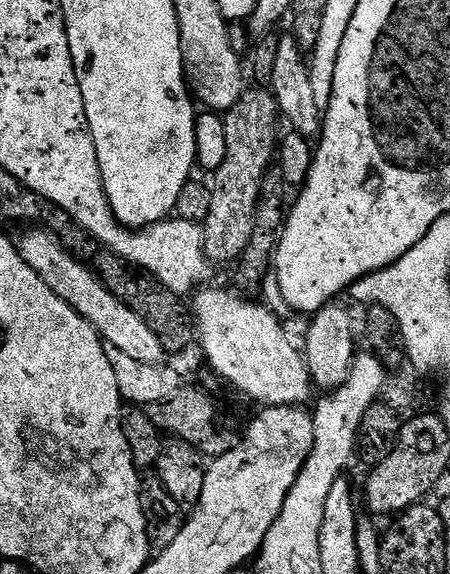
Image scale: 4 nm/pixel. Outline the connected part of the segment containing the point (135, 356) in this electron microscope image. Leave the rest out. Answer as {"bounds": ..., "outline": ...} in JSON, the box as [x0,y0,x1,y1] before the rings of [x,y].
{"bounds":[16,228,167,364],"outline":[[[30,228],[26,235],[17,239],[16,245],[20,256],[64,300],[72,309],[86,318],[88,324],[99,334],[102,341],[107,346],[120,348],[120,352],[132,356],[132,360],[140,360],[140,364],[159,364],[167,357],[166,349],[160,344],[156,332],[132,312],[119,298],[112,296],[108,288],[100,279],[94,275],[93,270],[89,270],[84,263],[79,262],[74,255],[67,252],[62,246],[62,242],[57,236],[51,234],[45,228]]]}

